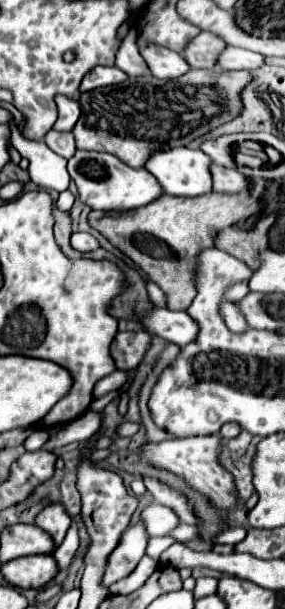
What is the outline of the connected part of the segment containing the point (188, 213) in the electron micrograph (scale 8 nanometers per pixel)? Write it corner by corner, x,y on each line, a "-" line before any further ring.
212,191
198,197
160,195
160,199
154,199
148,205
124,213
90,211
88,223
100,231
118,251
130,257
164,291
166,307
170,311
186,311
196,295
192,281
196,269
196,253
200,249
212,247
220,229
236,225
256,215
258,211
258,201
248,193
224,195

